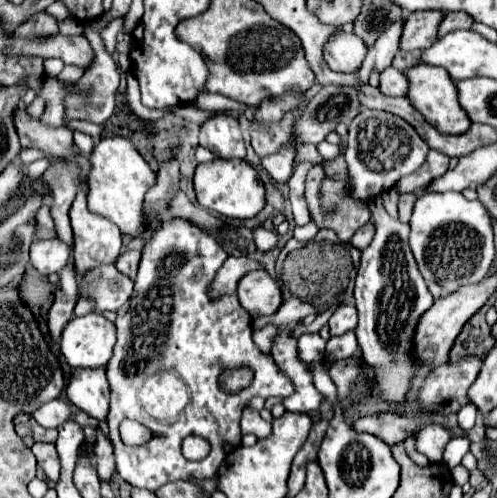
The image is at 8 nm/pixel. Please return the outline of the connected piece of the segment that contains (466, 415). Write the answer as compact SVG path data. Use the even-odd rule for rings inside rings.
M465 405L457 411L457 423L463 431L471 431L475 425L475 417L477 417L477 409L473 405Z

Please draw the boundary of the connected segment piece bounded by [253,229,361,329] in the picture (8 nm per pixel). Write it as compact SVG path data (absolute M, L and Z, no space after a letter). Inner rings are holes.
M329 229L319 231L311 241L299 243L297 239L289 239L285 247L281 249L277 257L277 275L283 291L283 303L281 309L271 317L257 317L253 319L253 327L259 329L265 323L273 323L277 327L281 325L293 325L301 321L307 315L323 313L327 309L335 309L337 305L351 299L353 281L357 277L359 269L359 257L361 251L355 249L351 243L341 243L337 235Z

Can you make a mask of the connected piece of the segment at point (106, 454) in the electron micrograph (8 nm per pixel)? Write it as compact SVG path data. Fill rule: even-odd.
M99 429L97 439L93 443L95 453L95 467L101 481L111 481L111 475L115 473L115 461L113 461L113 445L107 439L107 435Z

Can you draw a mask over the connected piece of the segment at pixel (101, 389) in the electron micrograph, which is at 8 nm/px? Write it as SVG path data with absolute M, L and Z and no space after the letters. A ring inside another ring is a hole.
M73 369L67 383L67 399L95 419L105 419L109 411L109 383L105 369Z

